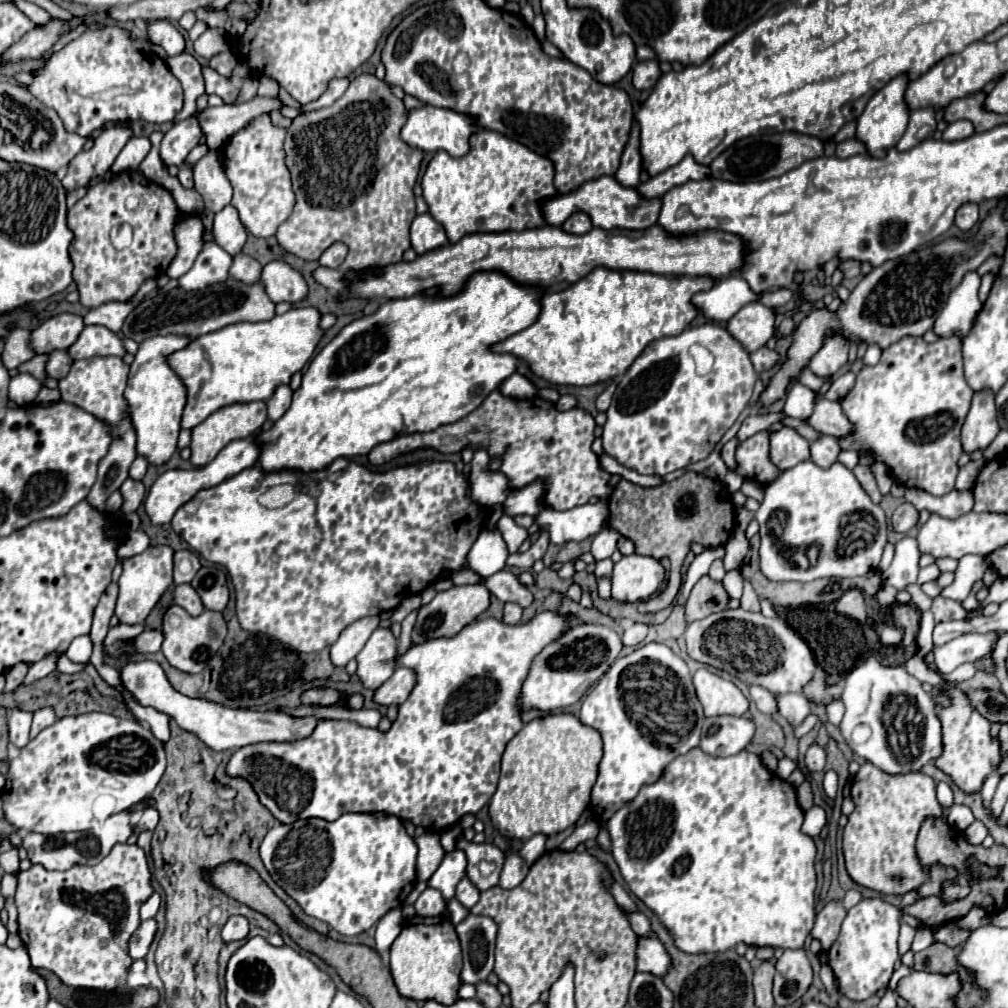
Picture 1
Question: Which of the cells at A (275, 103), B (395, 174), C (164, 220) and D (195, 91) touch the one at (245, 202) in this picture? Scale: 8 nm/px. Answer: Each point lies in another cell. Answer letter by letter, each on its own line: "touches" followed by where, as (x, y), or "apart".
A: touches (242, 128)
B: touches (290, 182)
C: apart
D: apart

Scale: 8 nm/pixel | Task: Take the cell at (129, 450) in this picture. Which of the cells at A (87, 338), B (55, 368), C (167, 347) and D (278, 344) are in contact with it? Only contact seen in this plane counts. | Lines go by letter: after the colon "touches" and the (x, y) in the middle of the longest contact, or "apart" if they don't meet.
A: touches (98, 355)
B: touches (67, 371)
C: touches (129, 411)
D: apart

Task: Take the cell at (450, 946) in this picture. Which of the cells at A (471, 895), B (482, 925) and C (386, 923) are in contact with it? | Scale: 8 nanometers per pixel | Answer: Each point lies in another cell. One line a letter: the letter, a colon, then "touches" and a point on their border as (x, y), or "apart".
A: apart
B: touches (461, 952)
C: touches (397, 937)

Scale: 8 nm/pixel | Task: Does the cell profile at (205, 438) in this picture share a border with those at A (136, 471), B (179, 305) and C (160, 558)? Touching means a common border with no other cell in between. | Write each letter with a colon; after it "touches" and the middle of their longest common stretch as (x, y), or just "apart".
A: apart
B: apart
C: apart

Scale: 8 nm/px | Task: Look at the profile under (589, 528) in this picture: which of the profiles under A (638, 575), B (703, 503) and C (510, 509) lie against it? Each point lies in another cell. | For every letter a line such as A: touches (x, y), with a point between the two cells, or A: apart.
A: apart
B: touches (608, 512)
C: touches (540, 511)

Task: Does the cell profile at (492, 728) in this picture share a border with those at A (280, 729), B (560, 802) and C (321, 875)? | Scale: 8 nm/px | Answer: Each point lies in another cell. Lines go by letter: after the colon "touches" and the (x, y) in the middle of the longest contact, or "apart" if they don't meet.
A: touches (279, 741)
B: touches (500, 764)
C: touches (340, 816)

